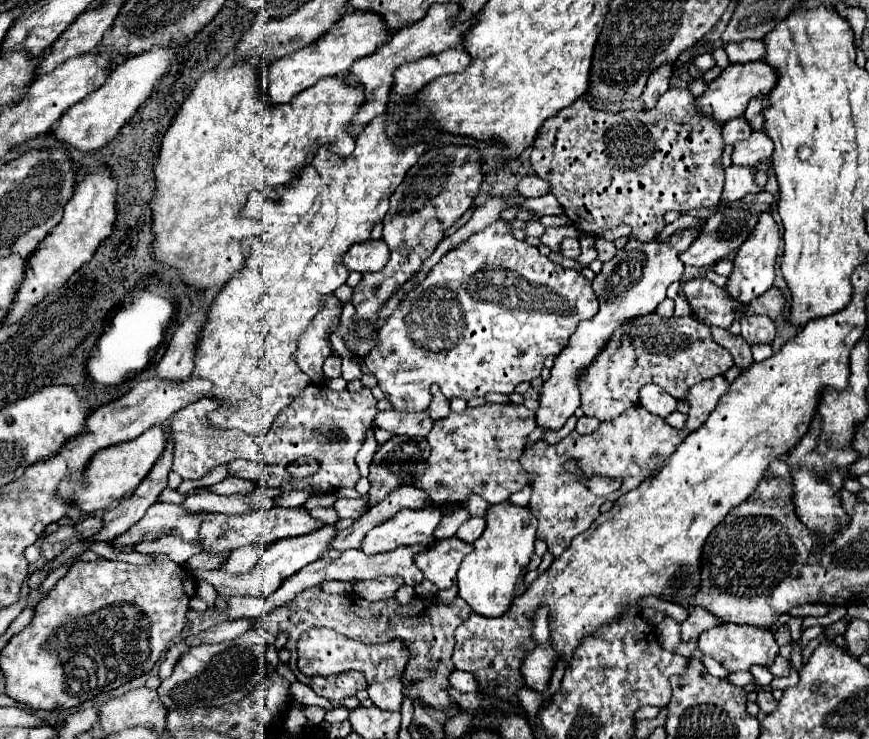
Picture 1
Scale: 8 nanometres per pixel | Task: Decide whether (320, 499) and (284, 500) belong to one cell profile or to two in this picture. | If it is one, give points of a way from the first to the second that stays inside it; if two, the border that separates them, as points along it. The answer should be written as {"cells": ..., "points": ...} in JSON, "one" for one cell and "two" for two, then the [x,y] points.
{"cells":"two","points":[[302,508],[302,505],[306,503],[306,501],[308,501],[308,499],[310,499],[310,497],[312,497],[312,495],[315,495],[317,492]]}

